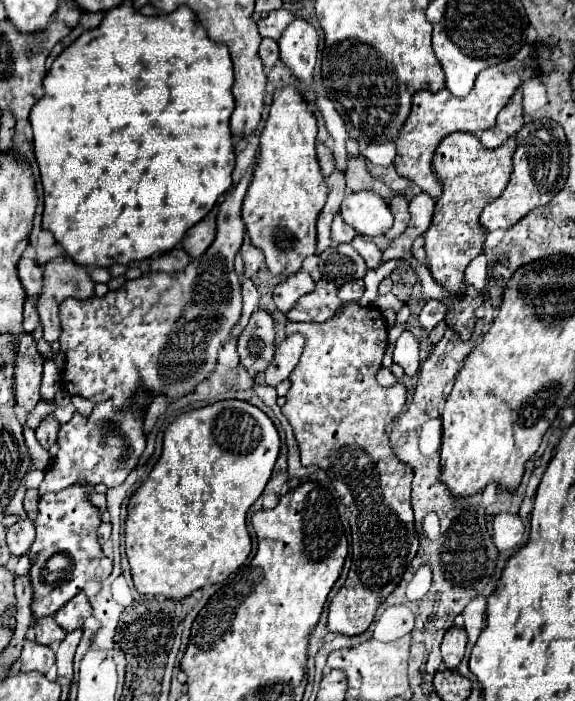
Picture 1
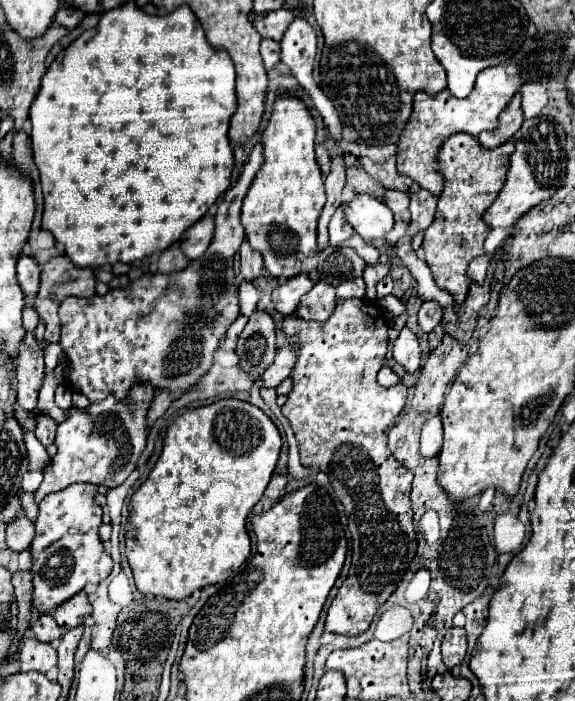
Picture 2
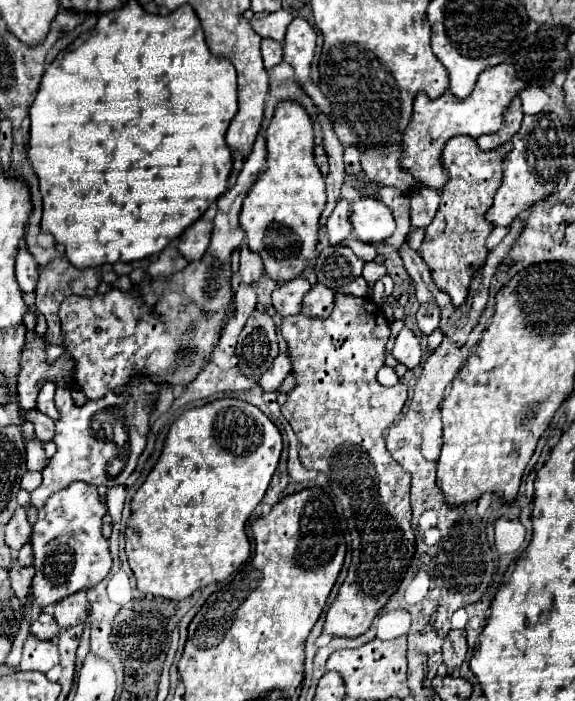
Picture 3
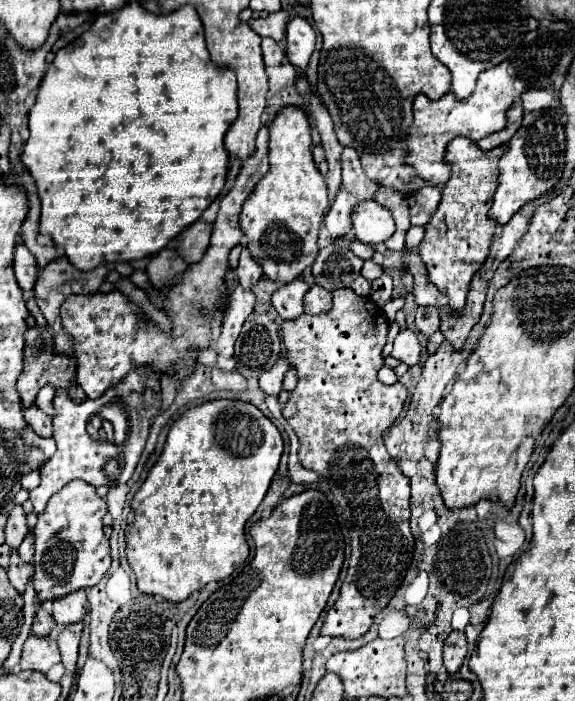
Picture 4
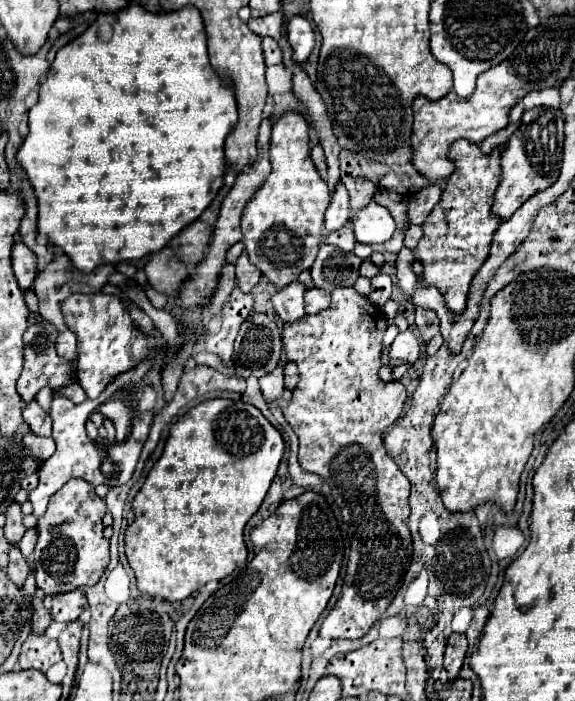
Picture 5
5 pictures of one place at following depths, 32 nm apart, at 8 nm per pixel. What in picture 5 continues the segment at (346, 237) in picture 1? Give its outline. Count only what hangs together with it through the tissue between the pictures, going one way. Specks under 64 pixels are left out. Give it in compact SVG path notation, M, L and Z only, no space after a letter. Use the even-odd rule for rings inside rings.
M342 182L336 184L336 190L332 194L332 202L326 210L326 232L332 232L332 230L338 230L346 220L348 220L348 192L344 188Z

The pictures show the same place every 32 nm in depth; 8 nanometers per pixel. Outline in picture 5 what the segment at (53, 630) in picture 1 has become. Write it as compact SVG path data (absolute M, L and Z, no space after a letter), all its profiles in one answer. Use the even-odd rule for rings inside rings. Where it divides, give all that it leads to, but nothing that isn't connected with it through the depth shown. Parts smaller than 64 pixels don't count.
M34 596L32 598L32 630L38 632L38 634L42 634L50 622L52 622L50 612L44 608L42 600Z

